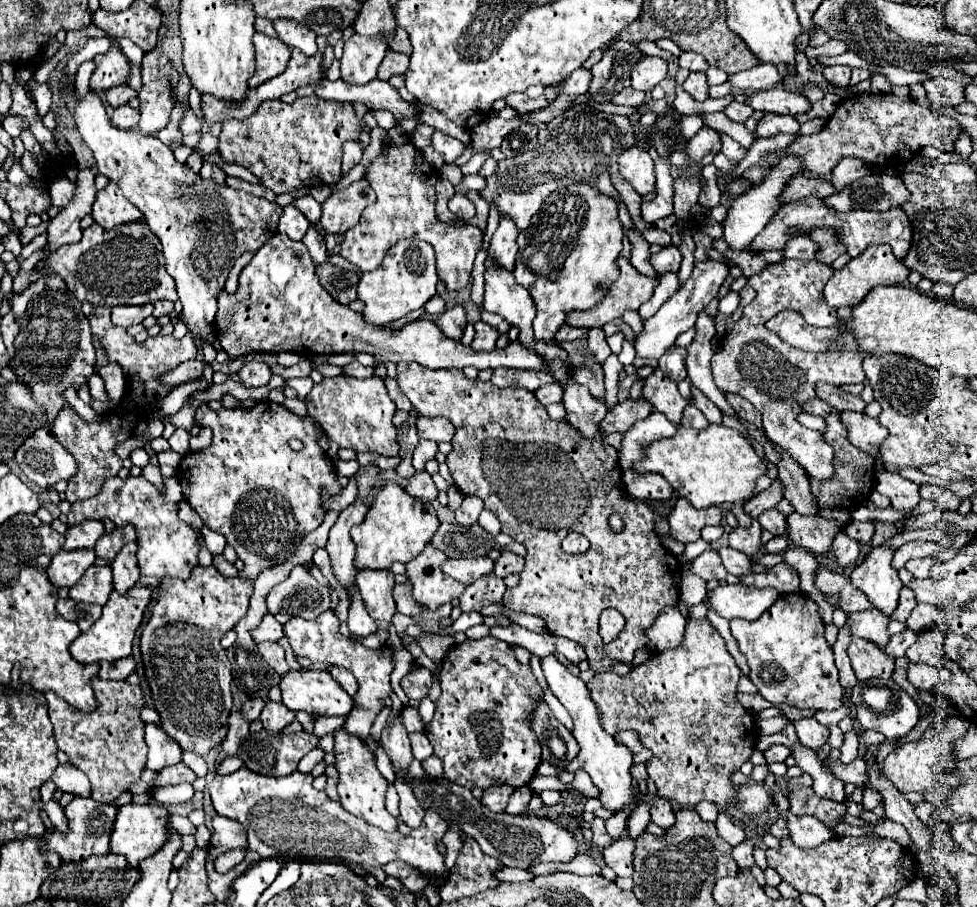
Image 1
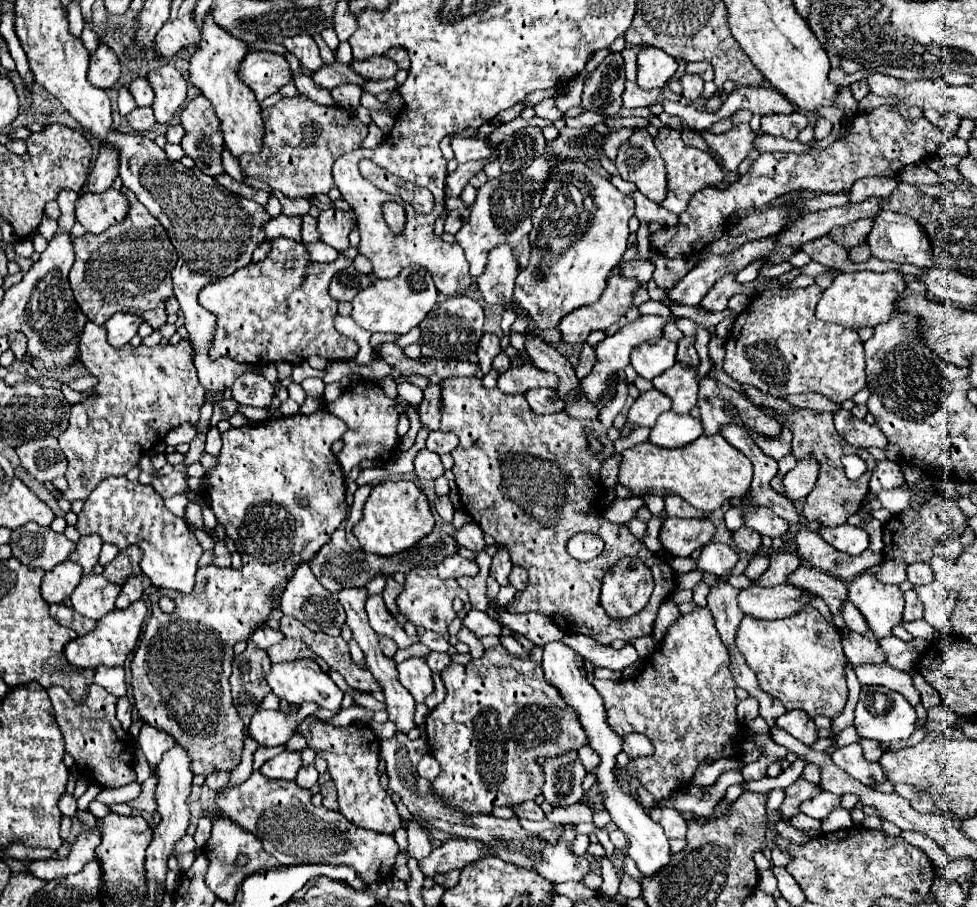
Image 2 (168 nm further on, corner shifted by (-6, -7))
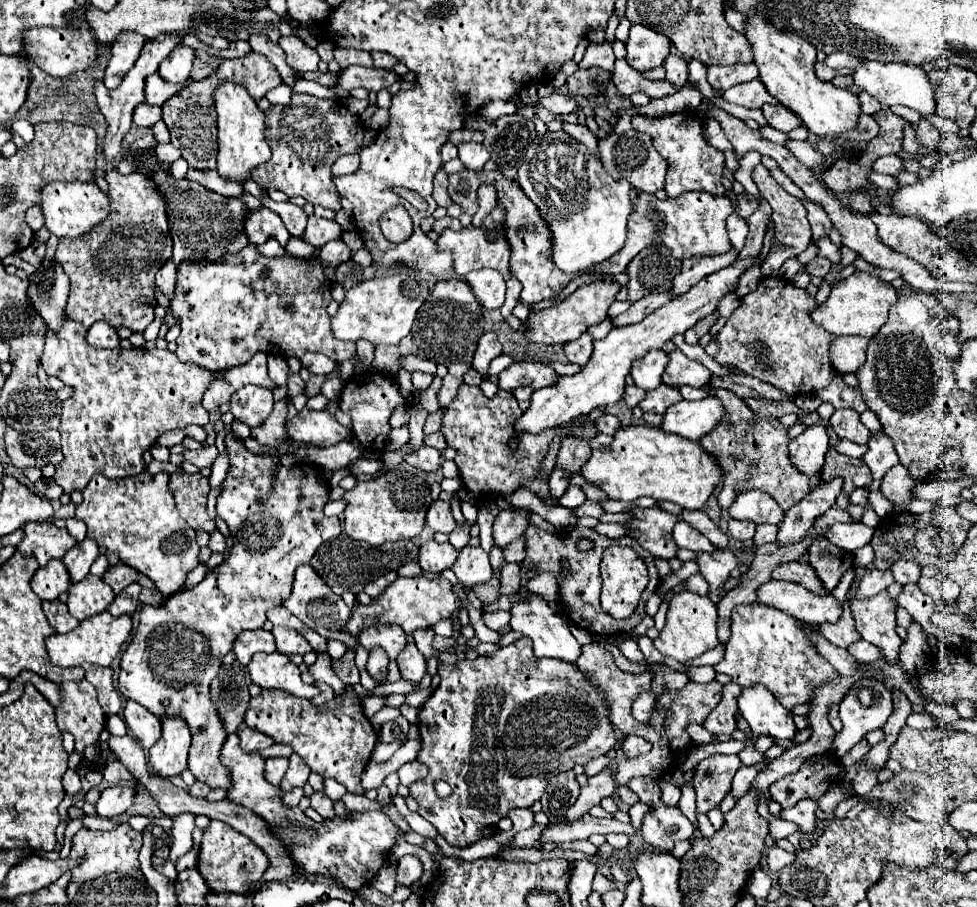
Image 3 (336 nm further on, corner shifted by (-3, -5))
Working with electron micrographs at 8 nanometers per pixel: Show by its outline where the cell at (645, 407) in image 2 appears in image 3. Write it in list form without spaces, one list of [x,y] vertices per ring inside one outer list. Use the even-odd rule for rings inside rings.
[[[662,384],[660,388],[652,390],[652,392],[646,392],[646,398],[638,404],[644,412],[656,412],[656,414],[664,414],[668,406],[676,404],[684,400],[680,390],[674,388],[674,386],[668,386],[668,384]]]

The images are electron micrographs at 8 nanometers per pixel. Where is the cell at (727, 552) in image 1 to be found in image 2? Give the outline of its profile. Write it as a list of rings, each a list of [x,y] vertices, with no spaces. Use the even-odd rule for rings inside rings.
[[[709,542],[701,548],[697,568],[707,570],[719,578],[727,578],[737,562],[739,562],[739,554],[731,546]]]

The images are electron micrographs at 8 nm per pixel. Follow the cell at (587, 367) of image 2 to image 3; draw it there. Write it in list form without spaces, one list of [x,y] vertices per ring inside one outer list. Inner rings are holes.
[[[584,332],[578,340],[566,342],[564,344],[564,354],[570,362],[584,366],[592,354],[592,336],[588,332]]]

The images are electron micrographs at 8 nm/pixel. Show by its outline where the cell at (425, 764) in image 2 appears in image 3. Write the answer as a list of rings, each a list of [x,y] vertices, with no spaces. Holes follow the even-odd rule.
[[[408,762],[408,764],[404,764],[404,766],[400,766],[400,770],[398,770],[398,776],[400,776],[400,782],[404,784],[404,786],[410,786],[410,784],[414,784],[416,780],[420,780],[422,776],[426,776],[426,766],[420,766],[420,762]]]

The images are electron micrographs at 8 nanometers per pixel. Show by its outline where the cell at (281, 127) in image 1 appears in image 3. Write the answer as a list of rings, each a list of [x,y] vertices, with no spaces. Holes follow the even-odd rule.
[[[292,94],[290,104],[270,106],[266,110],[266,142],[272,148],[272,158],[252,172],[252,180],[264,188],[276,188],[288,198],[300,196],[312,206],[338,212],[342,204],[330,168],[338,156],[356,152],[358,146],[362,146],[362,136],[364,124],[360,116],[350,114],[340,100]]]

